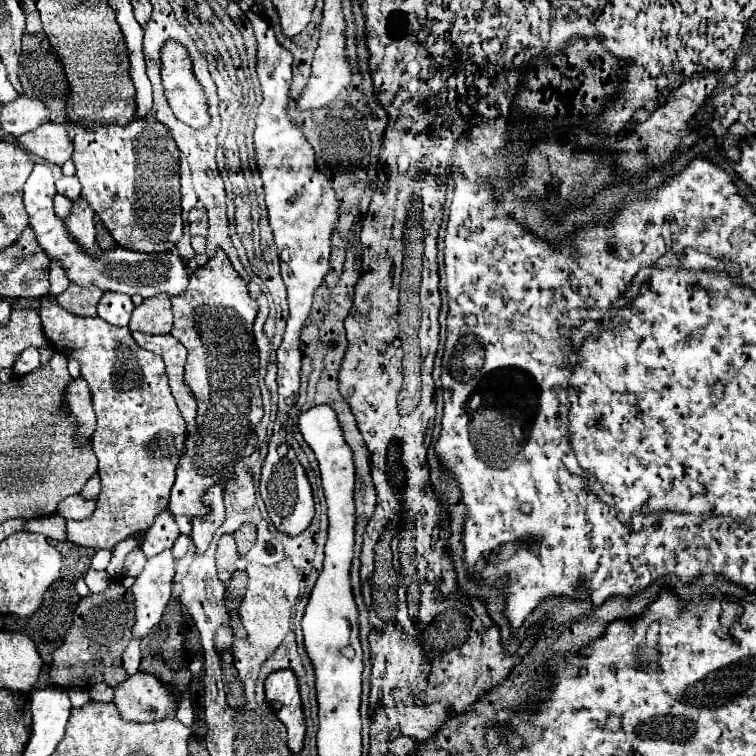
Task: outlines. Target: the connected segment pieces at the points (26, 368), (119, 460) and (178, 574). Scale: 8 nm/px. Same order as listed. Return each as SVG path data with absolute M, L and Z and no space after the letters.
M29 346L27 350L23 350L17 360L15 360L15 376L23 376L23 374L29 374L31 370L39 368L39 352L35 346Z
M55 296L41 298L39 316L47 342L65 358L73 358L79 362L81 374L91 386L93 410L97 414L97 428L93 432L93 450L99 460L99 478L101 478L97 508L89 518L81 522L65 520L65 536L69 542L77 546L111 550L117 542L127 540L135 532L147 530L155 520L155 516L159 514L159 510L163 510L163 506L169 504L169 494L175 484L175 468L183 454L183 442L187 430L185 420L179 414L177 402L171 394L163 358L143 350L133 340L129 328L111 326L99 316L91 318L91 316L71 314L55 302Z
M191 548L187 551L187 554L181 558L176 560L176 567L175 567L175 576L173 581L178 583L178 581L182 581L185 575L188 573L189 566L194 559L196 549Z

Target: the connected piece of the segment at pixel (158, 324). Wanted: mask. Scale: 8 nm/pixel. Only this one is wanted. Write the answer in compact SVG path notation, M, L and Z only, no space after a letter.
M167 294L143 300L143 304L133 310L129 322L129 328L133 332L143 334L169 334L171 326L173 316L171 316L171 300L167 298Z

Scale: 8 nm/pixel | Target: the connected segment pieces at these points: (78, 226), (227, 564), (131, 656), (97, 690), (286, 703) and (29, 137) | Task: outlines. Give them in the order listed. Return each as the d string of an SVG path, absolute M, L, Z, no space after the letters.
M77 198L73 202L73 212L67 220L67 230L71 238L81 244L81 248L89 254L95 256L99 252L97 240L95 240L95 222L93 222L93 210L83 202L83 198Z
M221 536L219 546L217 546L217 570L219 570L219 580L229 582L235 568L235 560L239 558L237 554L237 544L233 536Z
M125 650L123 654L123 662L125 662L125 670L129 674L135 674L139 670L139 662L141 662L141 652L139 650Z
M107 684L91 686L89 694L91 694L91 700L95 700L95 702L111 702L113 700L113 688L109 688Z
M287 668L269 674L265 680L265 696L275 714L287 726L291 752L299 752L305 738L305 716L295 672Z
M47 122L47 126L39 126L17 140L27 152L57 166L63 166L73 156L73 142L67 136L67 130L53 122Z

